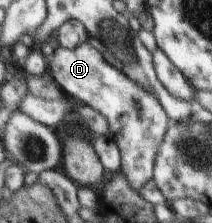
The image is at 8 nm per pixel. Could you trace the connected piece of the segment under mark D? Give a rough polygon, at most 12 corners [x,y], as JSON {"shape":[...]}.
{"shape":[[90,43],[58,45],[64,96],[106,118],[136,193],[173,118]]}

